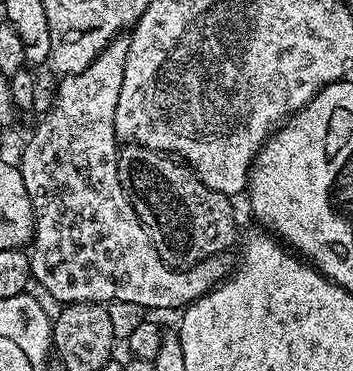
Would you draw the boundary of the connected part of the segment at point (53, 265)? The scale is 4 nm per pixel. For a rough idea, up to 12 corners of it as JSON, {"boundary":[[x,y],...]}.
{"boundary":[[128,38],[63,75],[18,165],[56,304],[180,312],[234,258],[168,266],[118,176]]}

